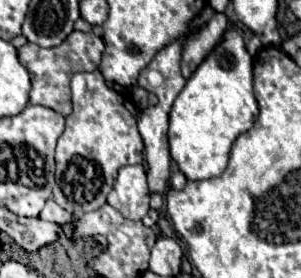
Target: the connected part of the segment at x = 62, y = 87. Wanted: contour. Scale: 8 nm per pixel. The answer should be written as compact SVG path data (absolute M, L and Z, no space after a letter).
M73 30L59 46L53 48L41 48L37 44L25 44L21 46L19 52L19 62L29 70L31 74L31 94L29 102L31 104L41 104L49 106L55 112L67 116L71 112L71 76L77 72L93 72L101 64L103 56L103 40L95 36L93 32L85 34L79 30Z

